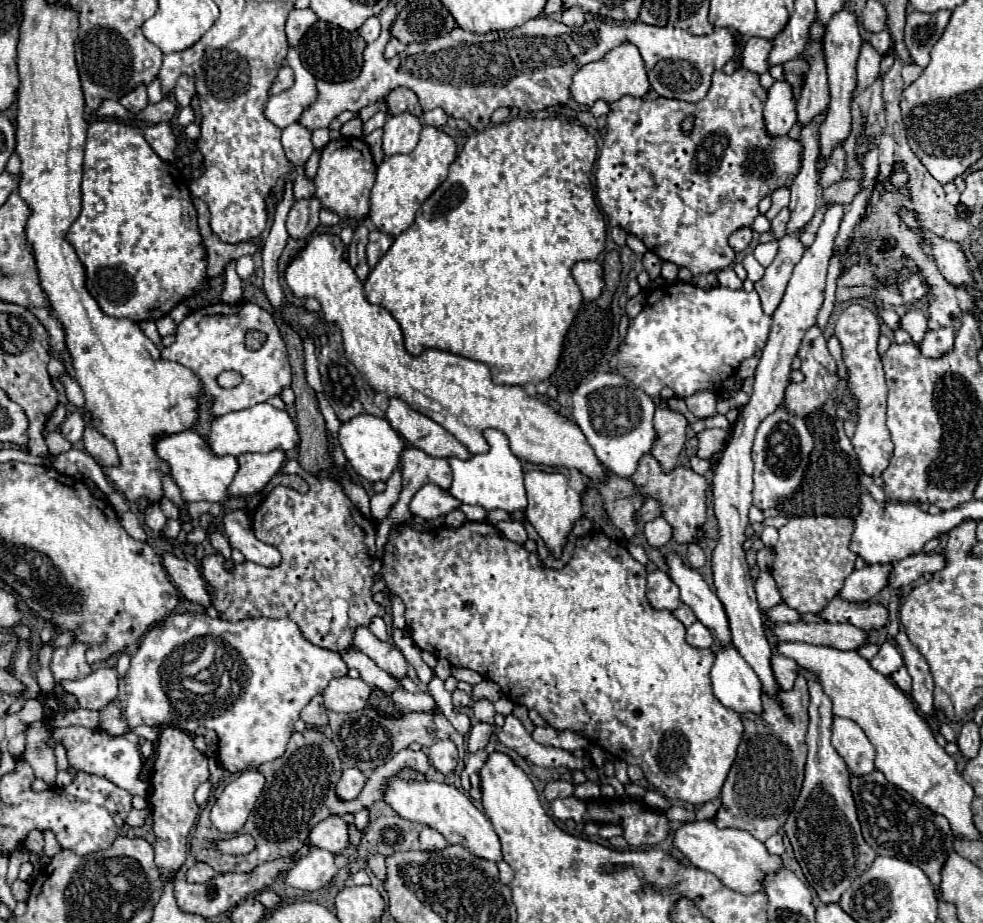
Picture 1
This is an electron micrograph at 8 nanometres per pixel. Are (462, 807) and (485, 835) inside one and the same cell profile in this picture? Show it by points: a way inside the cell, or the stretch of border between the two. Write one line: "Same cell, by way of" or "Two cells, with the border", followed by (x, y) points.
Same cell, by way of (467, 818)

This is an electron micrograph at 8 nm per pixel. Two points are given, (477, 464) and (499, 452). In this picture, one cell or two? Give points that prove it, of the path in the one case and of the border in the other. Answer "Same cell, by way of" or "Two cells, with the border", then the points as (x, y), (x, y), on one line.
Same cell, by way of (482, 459)

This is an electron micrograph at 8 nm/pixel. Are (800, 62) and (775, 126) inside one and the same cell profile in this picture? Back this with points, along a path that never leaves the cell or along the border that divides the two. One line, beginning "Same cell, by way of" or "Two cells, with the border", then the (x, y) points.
Two cells, with the border (783, 78), (783, 80), (786, 83), (788, 83), (788, 85), (792, 88), (794, 97), (796, 99)

